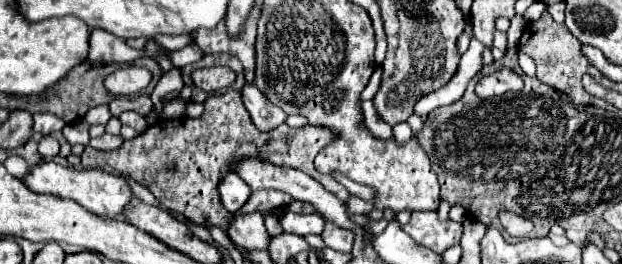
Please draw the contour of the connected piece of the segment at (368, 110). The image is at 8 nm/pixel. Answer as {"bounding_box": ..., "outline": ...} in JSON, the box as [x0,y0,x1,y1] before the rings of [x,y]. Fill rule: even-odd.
{"bounding_box":[361,101,393,139],"outline":[[[367,101],[367,103],[363,103],[361,107],[363,107],[363,113],[365,113],[367,129],[369,129],[375,137],[379,137],[379,139],[389,139],[389,135],[385,135],[385,133],[391,133],[393,129],[391,129],[389,125],[385,125],[385,121],[381,121],[381,119],[377,117],[377,113],[375,113],[375,109],[373,109],[373,103]]]}

